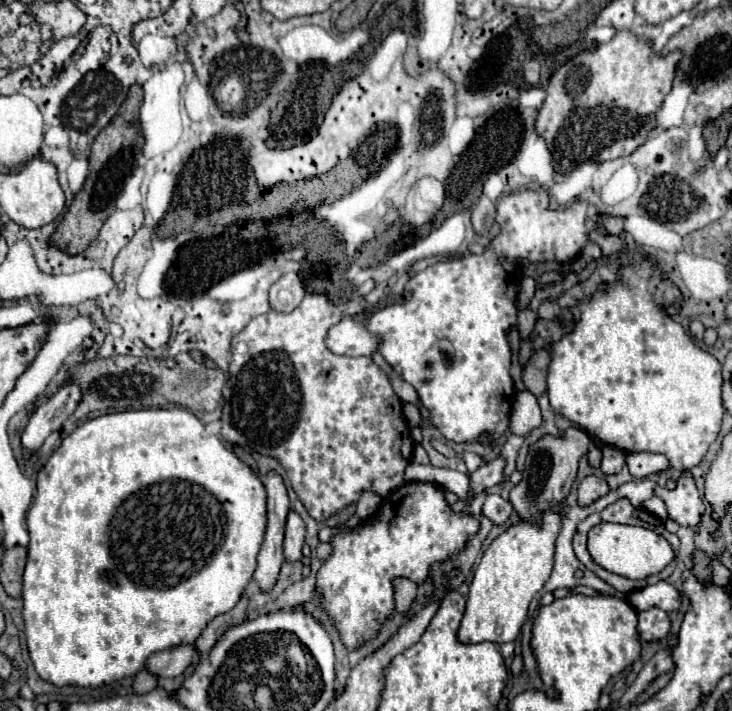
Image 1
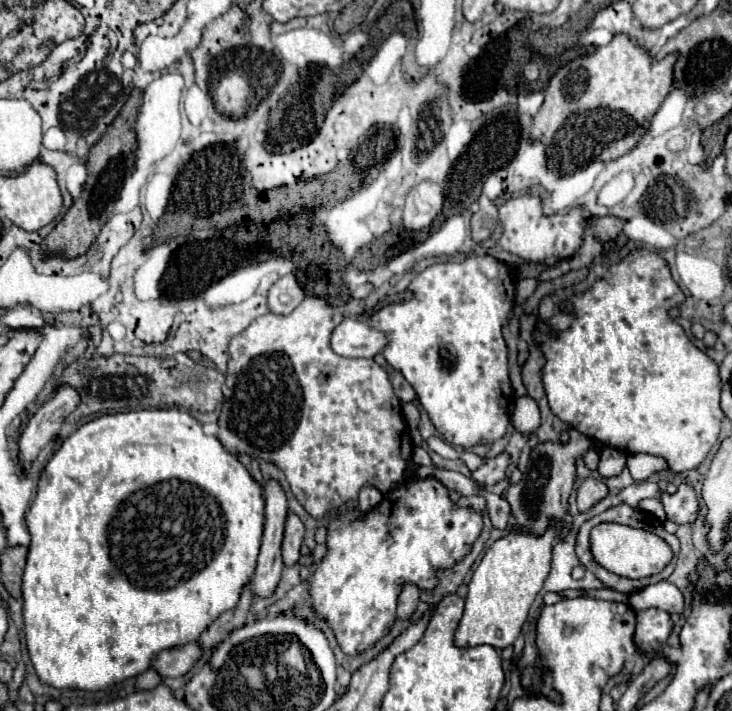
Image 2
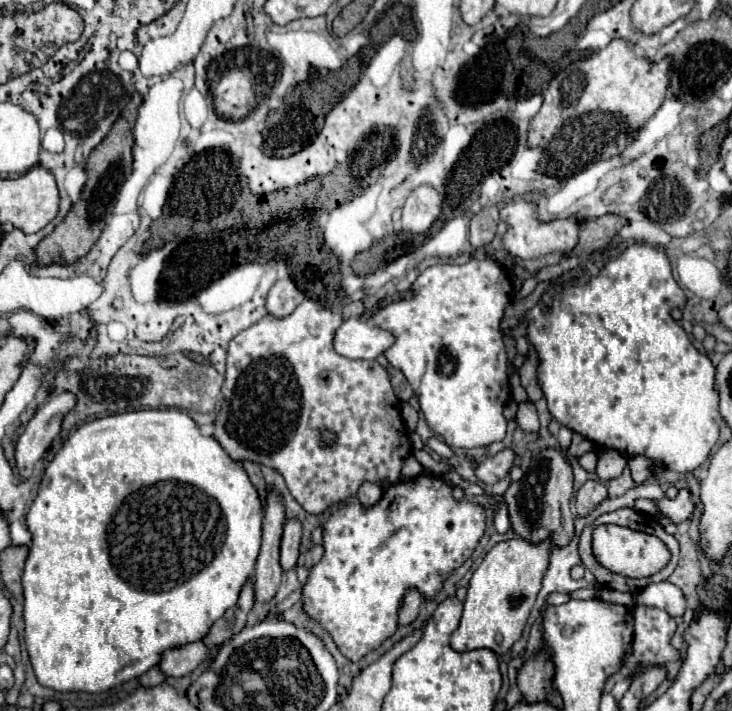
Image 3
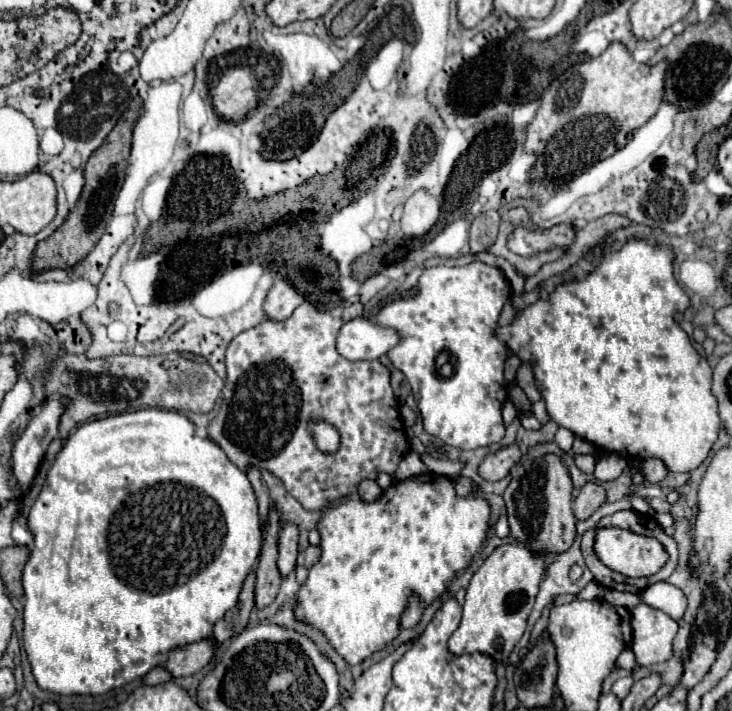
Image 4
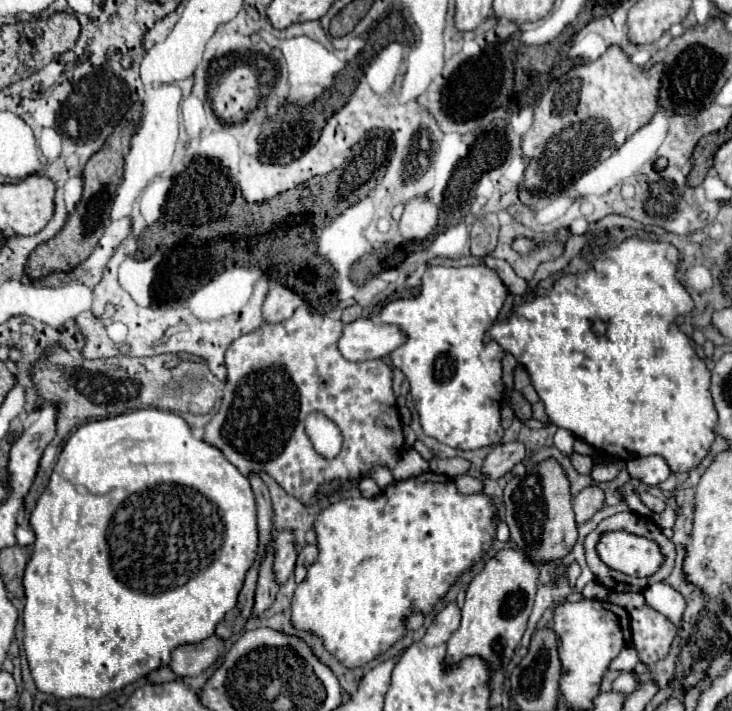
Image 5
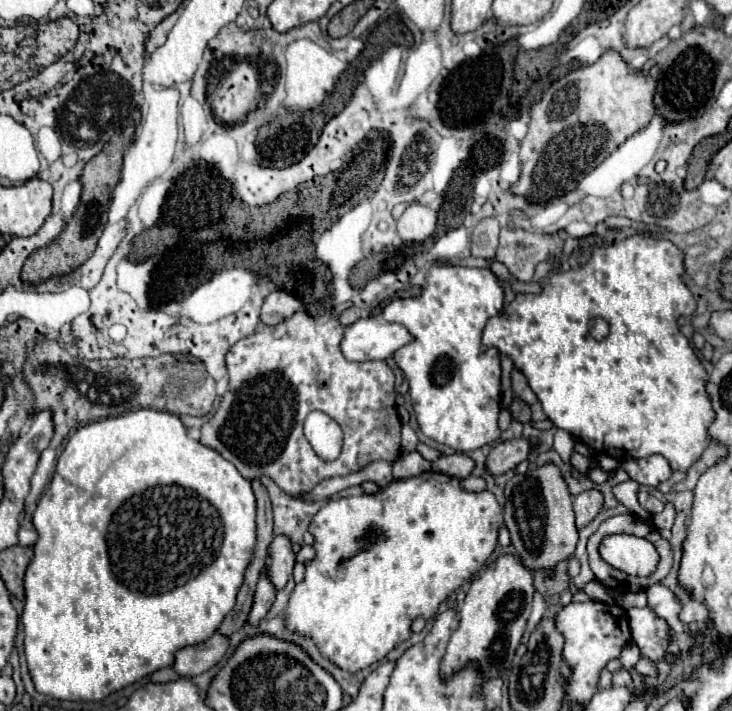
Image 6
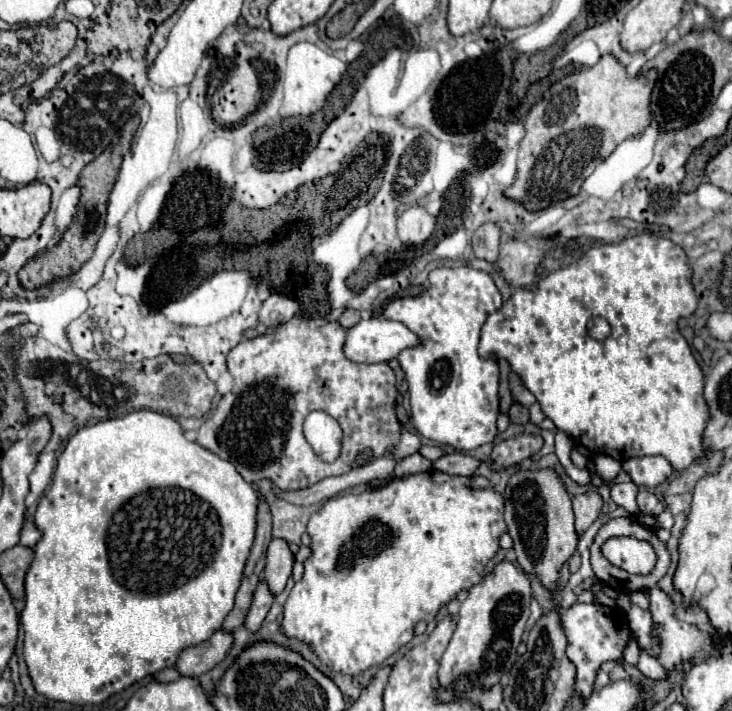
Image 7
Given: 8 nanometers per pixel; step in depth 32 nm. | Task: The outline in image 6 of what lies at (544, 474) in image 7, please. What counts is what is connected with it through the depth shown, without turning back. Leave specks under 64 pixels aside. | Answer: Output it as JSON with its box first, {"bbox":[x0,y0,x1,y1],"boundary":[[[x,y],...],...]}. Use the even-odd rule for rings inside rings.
{"bbox":[504,464,578,578],"boundary":[[[554,464],[528,470],[526,474],[516,474],[506,484],[504,522],[520,562],[532,572],[542,570],[548,578],[552,578],[556,564],[568,560],[576,550],[578,530],[574,526],[572,496],[560,470]]]}

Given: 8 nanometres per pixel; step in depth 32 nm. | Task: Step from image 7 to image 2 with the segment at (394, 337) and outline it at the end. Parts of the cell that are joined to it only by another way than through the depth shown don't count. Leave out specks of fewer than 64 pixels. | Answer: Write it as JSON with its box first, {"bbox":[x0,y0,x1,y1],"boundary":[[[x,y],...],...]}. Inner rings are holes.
{"bbox":[332,318,388,358],"boundary":[[[344,318],[342,324],[332,332],[332,350],[346,358],[374,358],[380,354],[388,338],[384,332],[370,328],[368,322],[358,318]]]}

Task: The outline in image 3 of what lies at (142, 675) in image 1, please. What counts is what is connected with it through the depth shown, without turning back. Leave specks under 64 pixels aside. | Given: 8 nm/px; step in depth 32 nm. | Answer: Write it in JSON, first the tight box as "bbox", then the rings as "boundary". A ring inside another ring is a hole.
{"bbox":[140,666,166,688],"boundary":[[[154,666],[154,668],[150,668],[150,670],[140,678],[140,684],[150,688],[150,686],[156,686],[156,684],[162,684],[164,680],[166,680],[166,674],[164,674],[160,668]]]}

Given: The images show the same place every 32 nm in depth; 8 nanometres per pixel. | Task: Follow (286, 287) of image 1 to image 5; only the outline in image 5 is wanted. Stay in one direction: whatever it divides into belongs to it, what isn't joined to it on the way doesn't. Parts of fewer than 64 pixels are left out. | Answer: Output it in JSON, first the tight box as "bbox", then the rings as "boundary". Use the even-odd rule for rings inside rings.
{"bbox":[262,282,304,324],"boundary":[[[276,282],[276,284],[272,284],[272,288],[264,300],[262,318],[268,324],[278,324],[282,320],[288,320],[294,314],[294,310],[302,304],[304,304],[304,300],[298,294],[294,294],[292,290],[288,290],[286,286]]]}

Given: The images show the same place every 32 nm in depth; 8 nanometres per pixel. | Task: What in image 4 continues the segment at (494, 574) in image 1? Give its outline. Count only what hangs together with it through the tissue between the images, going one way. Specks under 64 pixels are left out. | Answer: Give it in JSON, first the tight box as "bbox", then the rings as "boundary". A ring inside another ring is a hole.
{"bbox":[448,542,544,666],"boundary":[[[512,542],[496,548],[470,580],[466,602],[462,606],[462,622],[450,636],[448,650],[454,656],[480,652],[490,656],[496,666],[506,664],[516,642],[526,630],[526,620],[532,612],[542,572],[544,556],[528,552],[522,544]]]}

